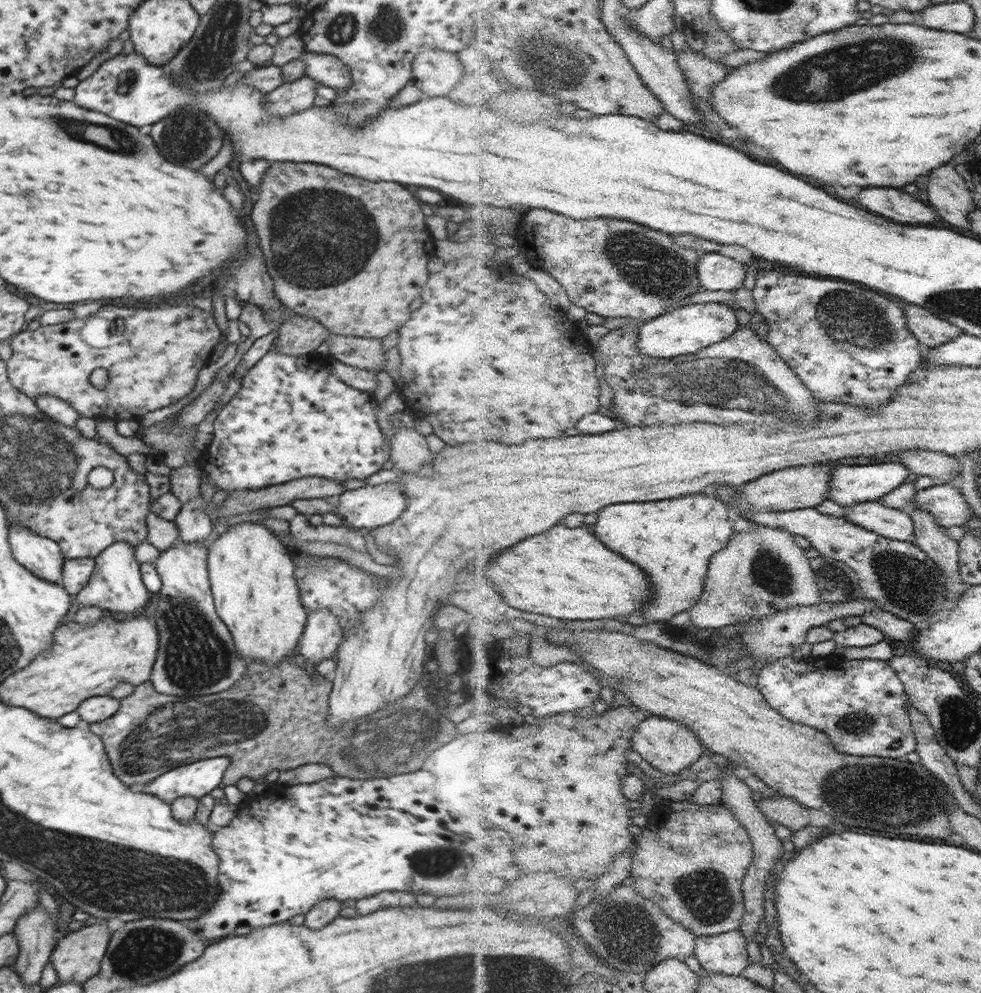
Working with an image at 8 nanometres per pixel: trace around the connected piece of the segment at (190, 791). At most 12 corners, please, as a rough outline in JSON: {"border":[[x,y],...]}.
{"border":[[230,757],[174,767],[144,792],[166,804],[218,788]]}

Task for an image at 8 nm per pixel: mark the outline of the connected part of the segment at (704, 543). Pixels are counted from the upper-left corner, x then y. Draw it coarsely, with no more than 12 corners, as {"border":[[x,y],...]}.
{"border":[[713,492],[611,504],[595,532],[656,582],[662,622],[701,601],[733,539]]}

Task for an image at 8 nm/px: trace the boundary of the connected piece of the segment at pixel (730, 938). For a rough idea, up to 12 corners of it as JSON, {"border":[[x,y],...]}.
{"border":[[741,928],[699,936],[706,971],[740,976],[752,963]]}

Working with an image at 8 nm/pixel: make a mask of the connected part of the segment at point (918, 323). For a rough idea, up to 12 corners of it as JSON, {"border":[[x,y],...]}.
{"border":[[905,304],[910,329],[926,348],[942,347],[963,333],[916,304]]}

